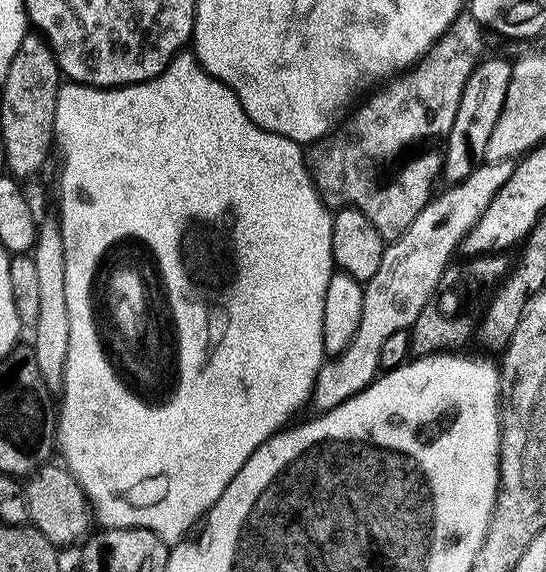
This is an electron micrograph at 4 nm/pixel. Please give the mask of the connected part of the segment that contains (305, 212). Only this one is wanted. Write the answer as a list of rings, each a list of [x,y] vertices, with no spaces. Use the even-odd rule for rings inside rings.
[[[180,53],[170,63],[163,73],[144,83],[134,83],[131,87],[85,87],[81,83],[64,82],[57,92],[57,109],[55,110],[55,137],[54,146],[57,155],[63,158],[63,168],[59,171],[59,212],[57,218],[61,237],[65,247],[65,305],[69,308],[69,357],[65,357],[65,377],[61,388],[63,404],[57,407],[57,451],[63,454],[62,462],[65,464],[72,477],[81,485],[87,494],[87,501],[96,520],[99,519],[104,528],[108,527],[140,527],[149,529],[161,537],[161,541],[168,545],[182,543],[192,534],[193,528],[206,516],[207,511],[225,493],[229,481],[249,461],[251,454],[260,445],[280,429],[286,428],[292,422],[291,415],[295,415],[303,406],[308,406],[311,390],[315,388],[315,378],[319,367],[325,361],[323,349],[323,310],[325,309],[325,289],[329,285],[331,276],[336,270],[331,248],[331,221],[332,212],[329,210],[315,183],[311,180],[311,172],[307,166],[305,151],[300,144],[292,139],[280,135],[270,135],[261,130],[253,120],[247,117],[245,109],[237,101],[237,97],[220,79],[215,79],[207,72],[194,54]],[[169,287],[199,287],[199,337],[191,337],[183,341],[181,327],[177,321],[177,311],[173,303],[173,295]]]

